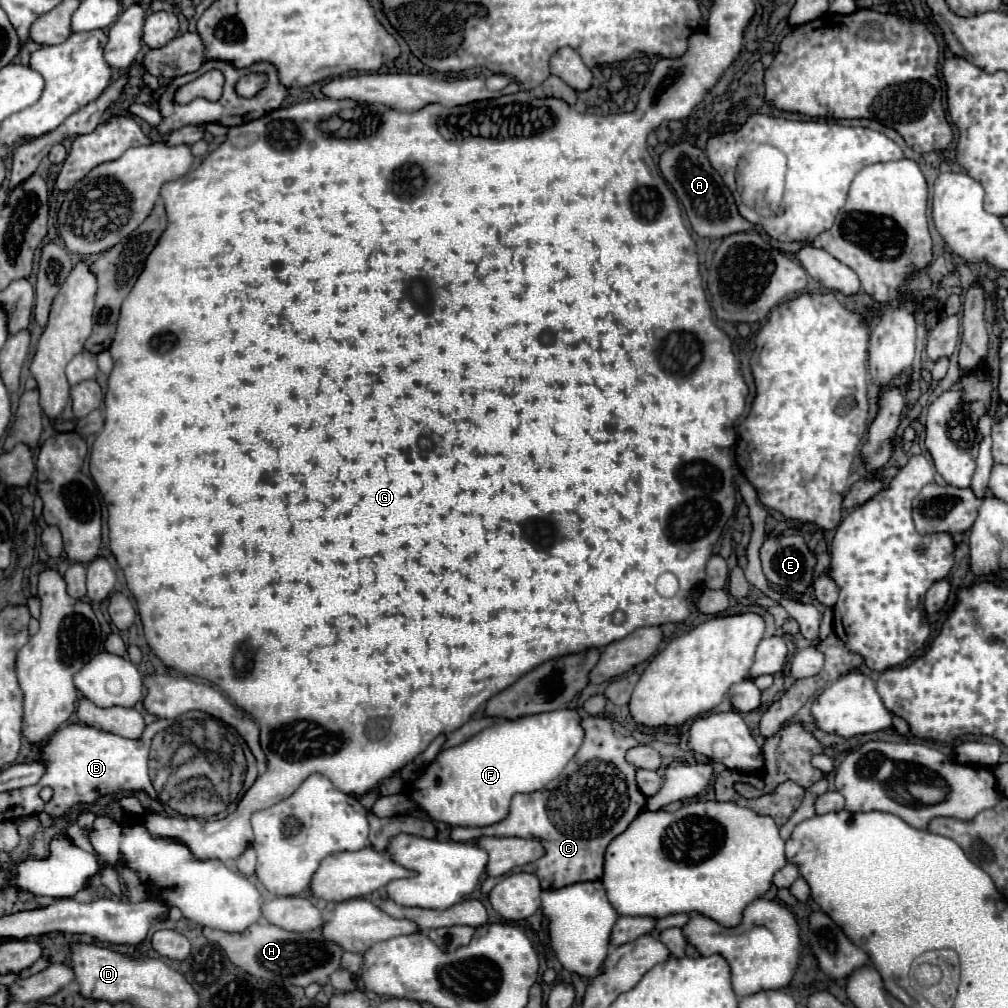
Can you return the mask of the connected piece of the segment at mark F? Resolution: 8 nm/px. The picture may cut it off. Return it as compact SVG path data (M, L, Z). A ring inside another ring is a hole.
M560 710L560 712L546 712L540 716L524 716L516 722L498 720L498 724L484 728L470 740L442 750L436 760L426 768L426 772L410 786L410 796L420 804L432 820L444 822L450 826L492 826L502 822L508 816L510 800L514 794L530 794L544 788L552 782L564 766L572 760L584 740L582 716L576 710Z

